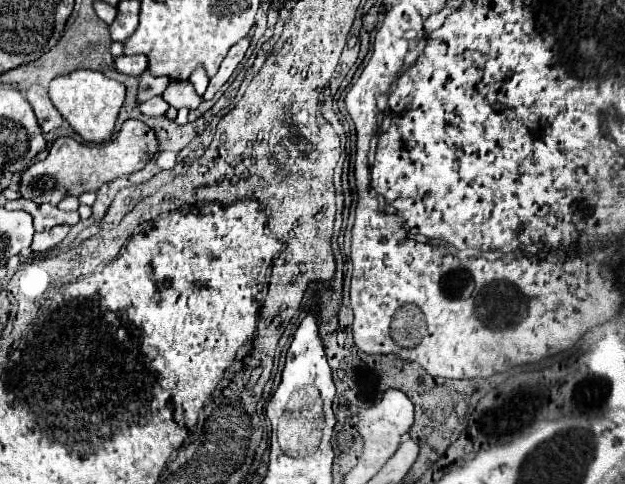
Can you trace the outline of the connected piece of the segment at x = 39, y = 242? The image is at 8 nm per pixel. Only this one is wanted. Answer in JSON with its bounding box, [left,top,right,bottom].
[31,226,69,252]

